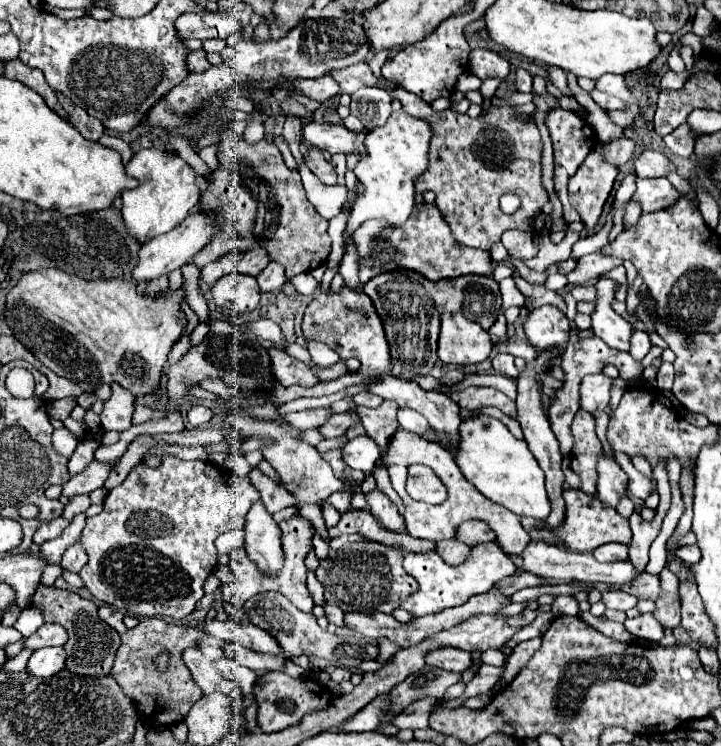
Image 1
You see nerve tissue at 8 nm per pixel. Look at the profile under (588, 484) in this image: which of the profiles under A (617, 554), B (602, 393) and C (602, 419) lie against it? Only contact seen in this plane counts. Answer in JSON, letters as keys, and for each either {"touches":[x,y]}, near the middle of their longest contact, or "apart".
{"A":"apart","B":{"touches":[586,410]},"C":{"touches":[596,432]}}

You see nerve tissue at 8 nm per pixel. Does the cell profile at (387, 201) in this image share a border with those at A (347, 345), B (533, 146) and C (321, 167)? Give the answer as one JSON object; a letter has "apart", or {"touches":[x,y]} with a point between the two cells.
{"A":{"touches":[350,288]},"B":{"touches":[428,144]},"C":"apart"}

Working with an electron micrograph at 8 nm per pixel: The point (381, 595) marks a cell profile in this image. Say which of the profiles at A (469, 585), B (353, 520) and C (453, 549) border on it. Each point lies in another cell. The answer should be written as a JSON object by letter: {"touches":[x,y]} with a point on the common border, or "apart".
{"A":{"touches":[412,577]},"B":{"touches":[386,545]},"C":"apart"}

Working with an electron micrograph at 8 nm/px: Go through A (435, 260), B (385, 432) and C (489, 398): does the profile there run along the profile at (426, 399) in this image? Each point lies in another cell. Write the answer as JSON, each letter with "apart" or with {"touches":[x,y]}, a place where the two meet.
{"A":"apart","B":{"touches":[392,401]},"C":{"touches":[452,400]}}

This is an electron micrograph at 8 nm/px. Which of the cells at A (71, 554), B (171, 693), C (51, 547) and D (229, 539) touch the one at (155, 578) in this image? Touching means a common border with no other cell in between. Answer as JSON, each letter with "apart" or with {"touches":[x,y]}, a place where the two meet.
{"A":{"touches":[85,554]},"B":{"touches":[152,616]},"C":{"touches":[82,529]},"D":{"touches":[224,532]}}

